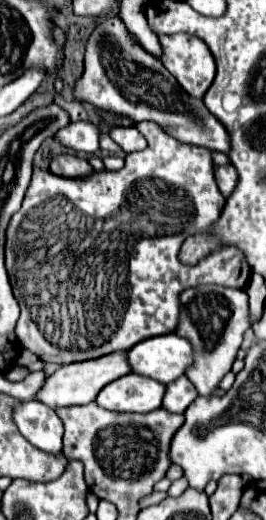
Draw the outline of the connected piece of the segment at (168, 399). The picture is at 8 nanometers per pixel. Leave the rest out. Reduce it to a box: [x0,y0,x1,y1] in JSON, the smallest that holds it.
[162,375,198,413]

